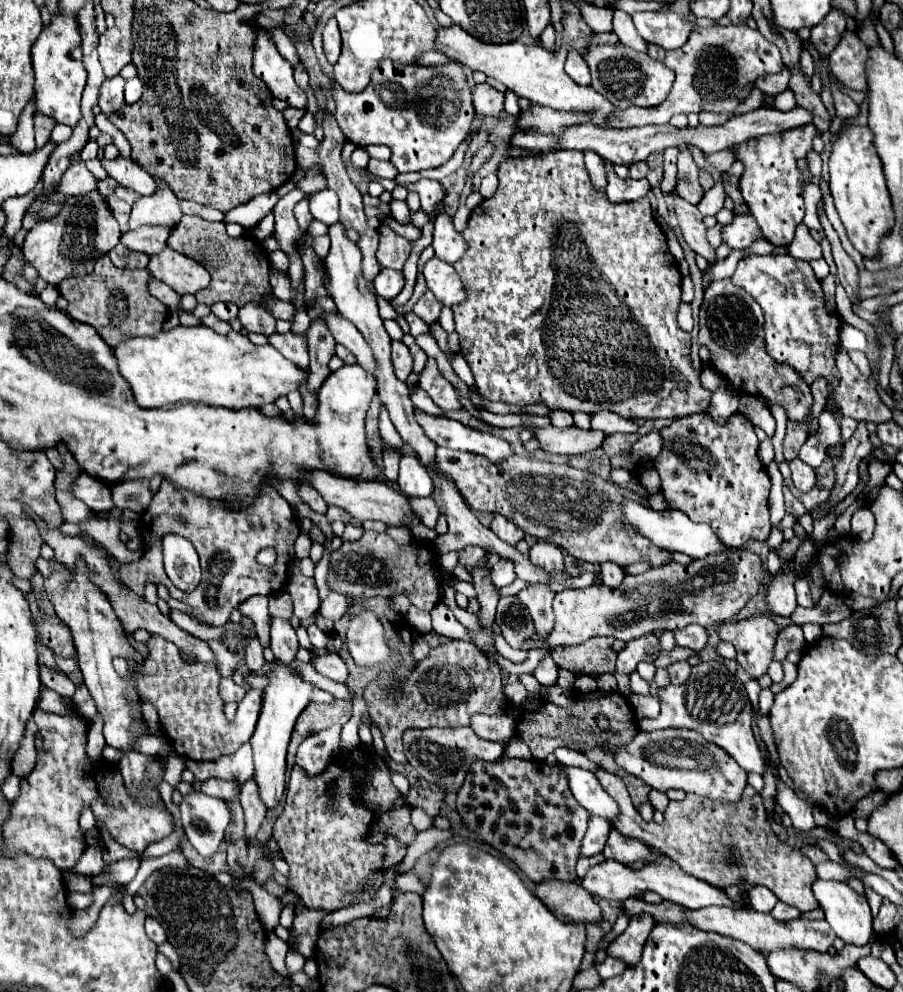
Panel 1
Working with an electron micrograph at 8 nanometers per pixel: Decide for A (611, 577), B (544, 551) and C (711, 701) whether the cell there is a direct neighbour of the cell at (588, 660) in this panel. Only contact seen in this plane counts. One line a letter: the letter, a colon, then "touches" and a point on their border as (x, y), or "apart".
A: apart
B: apart
C: apart

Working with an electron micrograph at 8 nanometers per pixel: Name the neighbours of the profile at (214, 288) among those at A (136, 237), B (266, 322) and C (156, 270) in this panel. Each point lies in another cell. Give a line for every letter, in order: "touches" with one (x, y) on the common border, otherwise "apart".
A: touches (168, 237)
B: touches (247, 303)
C: touches (196, 261)

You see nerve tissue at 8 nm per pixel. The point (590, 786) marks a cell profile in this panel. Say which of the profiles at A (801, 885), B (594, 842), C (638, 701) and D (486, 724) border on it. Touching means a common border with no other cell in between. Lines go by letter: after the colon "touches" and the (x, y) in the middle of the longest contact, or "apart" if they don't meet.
A: touches (610, 795)
B: touches (602, 818)
C: apart
D: apart

